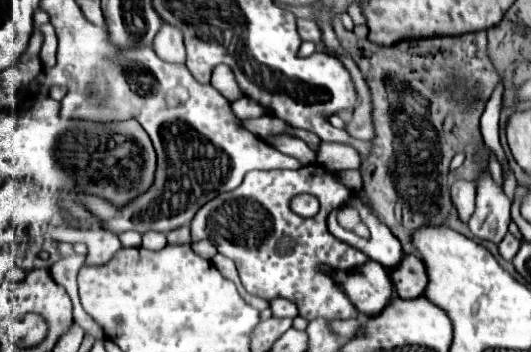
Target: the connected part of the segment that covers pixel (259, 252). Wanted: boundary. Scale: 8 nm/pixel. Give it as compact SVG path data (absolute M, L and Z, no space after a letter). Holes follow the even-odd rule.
M318 164L302 166L298 170L254 170L254 172L246 174L246 180L236 190L216 196L214 200L210 200L206 206L202 206L196 212L196 216L190 224L192 240L194 242L210 240L218 248L220 254L234 260L244 288L254 296L260 296L266 300L286 298L298 306L298 316L302 316L306 320L356 318L358 310L352 306L352 302L346 298L346 294L338 288L338 284L330 276L318 272L318 268L322 264L328 264L336 270L350 270L350 268L356 268L358 264L364 264L368 258L366 254L358 252L358 248L350 248L350 244L342 244L338 238L330 236L330 232L326 228L326 216L332 210L342 208L350 200L350 196L352 196L352 192L346 186L342 186L340 182L336 182L332 172L328 172L326 168L322 168ZM298 194L312 194L318 198L320 210L316 216L302 218L290 210L290 200Z

